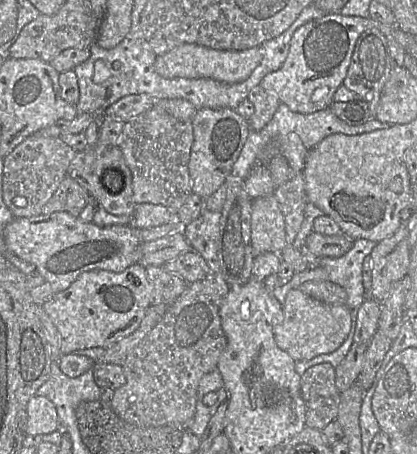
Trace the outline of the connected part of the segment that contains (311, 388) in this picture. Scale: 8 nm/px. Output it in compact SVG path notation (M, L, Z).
M330 363L307 369L301 376L301 395L306 405L306 426L322 430L338 415L336 369Z

